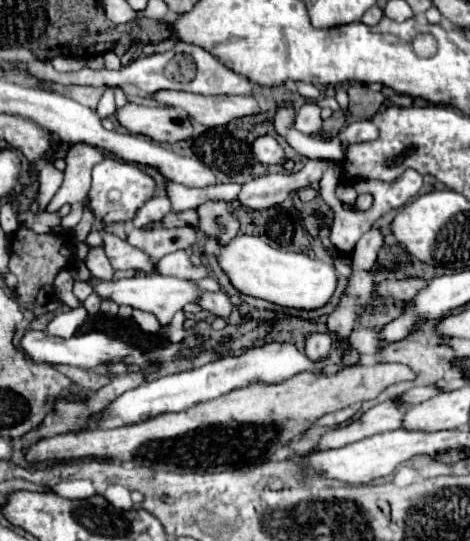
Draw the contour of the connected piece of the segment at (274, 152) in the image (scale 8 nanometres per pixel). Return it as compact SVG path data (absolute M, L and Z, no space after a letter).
M264 134L264 136L258 136L252 144L252 150L254 150L254 156L260 164L264 166L276 166L276 164L282 164L286 160L286 154L284 154L284 148L278 144L276 138L272 138L270 134Z

